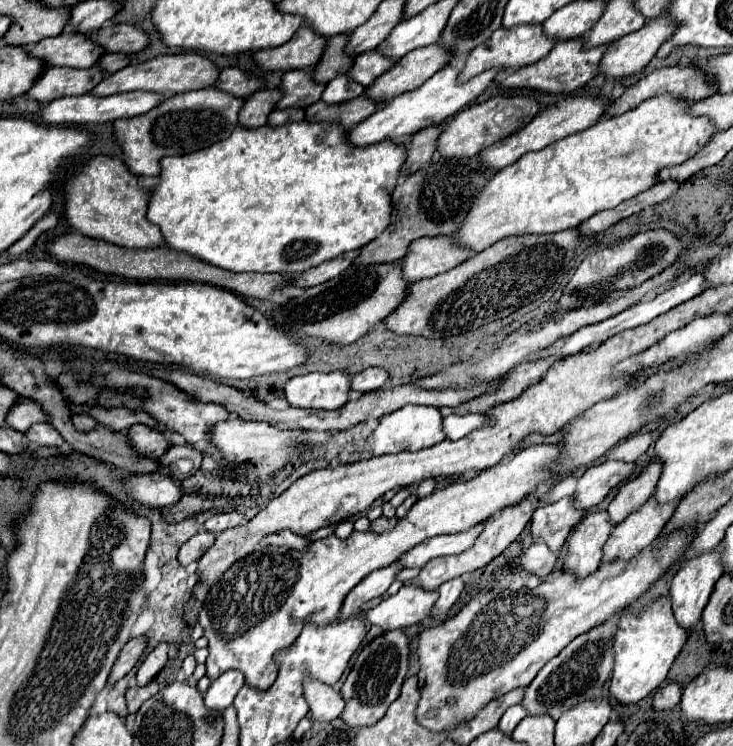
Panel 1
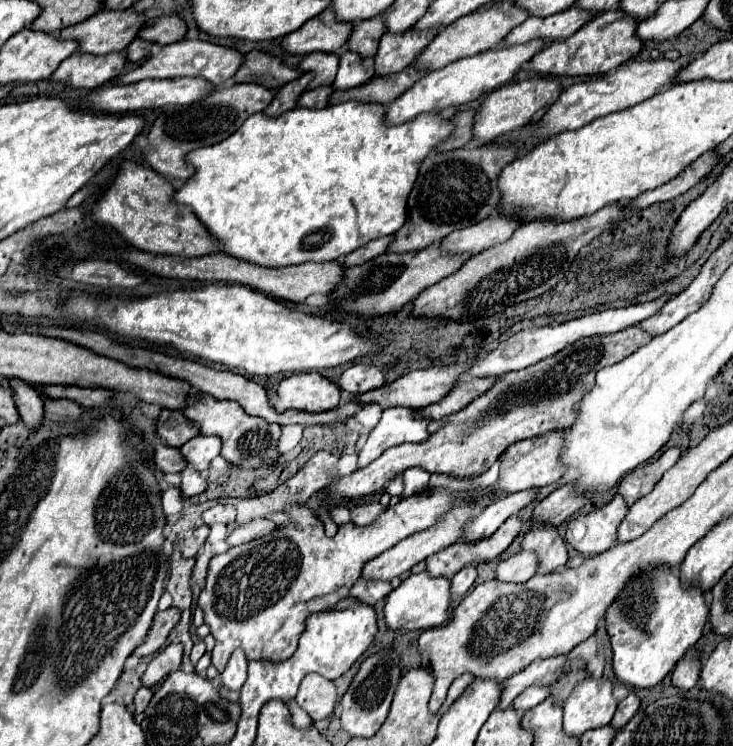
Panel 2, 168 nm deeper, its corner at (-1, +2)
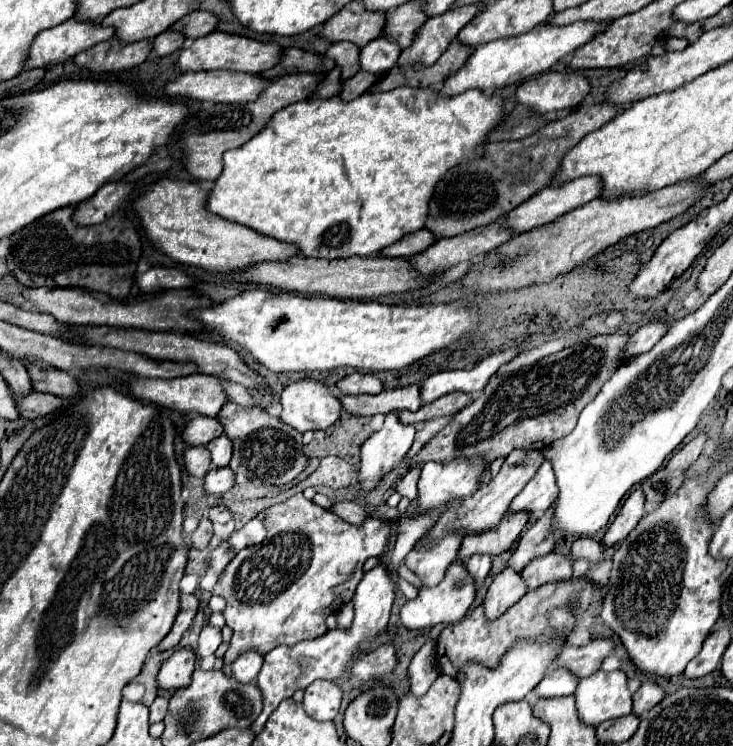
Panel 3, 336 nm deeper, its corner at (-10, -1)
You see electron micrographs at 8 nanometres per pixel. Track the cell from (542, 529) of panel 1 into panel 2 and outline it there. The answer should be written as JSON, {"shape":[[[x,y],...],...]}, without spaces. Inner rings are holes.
{"shape":[[[532,527],[522,539],[522,549],[538,555],[538,573],[552,573],[568,561],[568,551],[554,527]]]}

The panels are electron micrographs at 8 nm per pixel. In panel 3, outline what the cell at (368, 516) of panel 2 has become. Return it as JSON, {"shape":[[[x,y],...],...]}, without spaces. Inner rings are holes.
{"shape":[[[347,500],[335,504],[331,510],[333,510],[337,516],[341,516],[343,520],[347,520],[349,524],[355,524],[355,526],[363,526],[363,522],[365,522],[367,516],[369,516],[361,504],[357,504],[357,502],[347,502]]]}

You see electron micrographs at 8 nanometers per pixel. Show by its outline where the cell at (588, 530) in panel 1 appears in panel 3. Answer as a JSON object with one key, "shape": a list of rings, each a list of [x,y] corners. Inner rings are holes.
{"shape":[[[637,488],[635,492],[629,494],[625,504],[617,512],[615,520],[611,522],[611,526],[607,528],[605,536],[601,538],[601,544],[605,548],[611,548],[611,546],[623,542],[623,538],[627,538],[627,534],[637,526],[637,522],[643,518],[643,514],[645,514],[645,496]]]}

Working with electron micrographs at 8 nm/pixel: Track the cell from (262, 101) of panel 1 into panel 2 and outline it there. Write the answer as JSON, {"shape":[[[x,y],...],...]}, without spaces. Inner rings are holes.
{"shape":[[[304,73],[300,79],[296,79],[294,83],[288,83],[286,87],[278,89],[276,91],[276,97],[274,101],[270,103],[270,107],[264,111],[266,115],[270,117],[276,117],[276,115],[282,115],[284,111],[290,111],[298,105],[298,99],[300,95],[306,91],[308,83],[314,79],[314,73]]]}

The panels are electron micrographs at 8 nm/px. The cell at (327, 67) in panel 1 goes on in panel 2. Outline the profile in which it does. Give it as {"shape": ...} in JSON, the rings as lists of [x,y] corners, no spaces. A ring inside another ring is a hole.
{"shape":[[[378,15],[378,17],[372,17],[372,19],[360,21],[360,23],[354,27],[352,35],[350,35],[348,49],[372,57],[372,55],[376,55],[376,51],[378,51],[378,41],[380,41],[380,37],[382,37],[384,33],[386,33],[384,15]]]}

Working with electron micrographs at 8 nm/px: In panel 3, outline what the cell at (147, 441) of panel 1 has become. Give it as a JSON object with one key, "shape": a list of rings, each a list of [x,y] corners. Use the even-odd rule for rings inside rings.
{"shape":[[[195,416],[185,424],[181,438],[189,446],[205,446],[209,440],[213,440],[221,434],[223,434],[223,426],[215,418]]]}

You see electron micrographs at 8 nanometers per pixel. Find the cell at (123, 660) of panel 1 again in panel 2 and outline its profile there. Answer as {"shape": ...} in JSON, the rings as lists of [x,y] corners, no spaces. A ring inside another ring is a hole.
{"shape":[[[170,607],[170,609],[158,611],[156,617],[154,617],[154,625],[152,625],[146,641],[134,651],[134,655],[146,657],[146,655],[156,653],[164,645],[168,633],[174,629],[174,625],[178,625],[178,621],[180,621],[180,609],[178,607]]]}

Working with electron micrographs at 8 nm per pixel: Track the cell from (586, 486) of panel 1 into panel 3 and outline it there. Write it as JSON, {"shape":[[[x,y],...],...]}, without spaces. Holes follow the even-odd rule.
{"shape":[[[553,506],[525,532],[507,566],[513,566],[519,572],[529,560],[549,554],[553,550],[557,534],[551,534],[551,514],[555,514]]]}

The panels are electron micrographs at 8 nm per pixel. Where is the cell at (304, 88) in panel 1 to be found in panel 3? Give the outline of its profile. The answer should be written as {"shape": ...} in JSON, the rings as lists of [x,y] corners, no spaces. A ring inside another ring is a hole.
{"shape":[[[351,42],[331,44],[325,56],[335,60],[343,68],[341,80],[349,80],[351,76],[355,76],[359,72],[359,48]]]}

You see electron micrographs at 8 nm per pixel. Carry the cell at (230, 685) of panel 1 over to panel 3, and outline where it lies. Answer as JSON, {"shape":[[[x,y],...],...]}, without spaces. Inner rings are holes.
{"shape":[[[257,652],[241,654],[231,666],[235,680],[241,682],[241,684],[251,684],[259,674],[261,664],[263,664],[263,656],[261,654],[257,654]]]}

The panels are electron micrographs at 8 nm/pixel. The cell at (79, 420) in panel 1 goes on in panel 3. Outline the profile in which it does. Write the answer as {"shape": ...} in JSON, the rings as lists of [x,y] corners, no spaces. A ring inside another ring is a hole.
{"shape":[[[33,392],[27,398],[17,398],[17,408],[21,418],[41,418],[41,416],[49,416],[57,410],[63,408],[63,400],[59,396],[53,394],[41,394],[41,392]]]}

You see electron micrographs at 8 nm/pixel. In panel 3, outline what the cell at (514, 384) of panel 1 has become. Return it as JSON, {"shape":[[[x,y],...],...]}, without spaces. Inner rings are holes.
{"shape":[[[451,392],[451,394],[445,394],[443,398],[437,398],[431,404],[421,406],[417,412],[407,412],[407,410],[399,412],[399,420],[403,424],[417,424],[417,422],[425,422],[431,418],[439,418],[439,416],[449,416],[449,414],[463,410],[469,402],[471,402],[469,394]]]}

